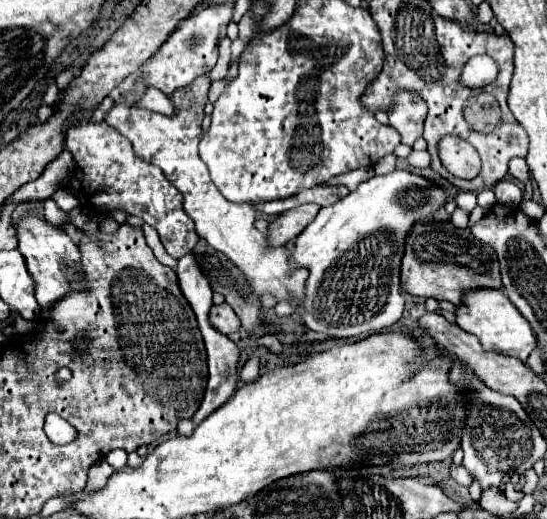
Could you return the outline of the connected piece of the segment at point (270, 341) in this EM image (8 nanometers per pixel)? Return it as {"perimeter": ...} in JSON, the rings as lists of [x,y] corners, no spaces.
{"perimeter":[[[270,332],[257,337],[257,345],[265,345],[267,349],[271,349],[277,355],[281,355],[281,351],[283,351],[283,345],[281,345],[281,341],[279,341],[277,335]]]}

